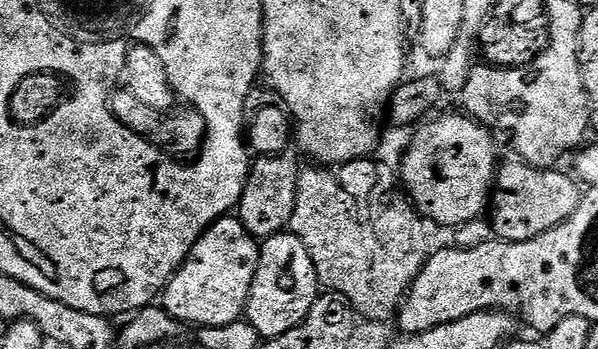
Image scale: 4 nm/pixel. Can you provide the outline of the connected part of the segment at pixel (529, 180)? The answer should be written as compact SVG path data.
M523 161L515 162L501 162L497 166L494 190L490 195L492 229L495 238L506 243L530 241L554 229L574 213L582 194L581 184L571 174L563 175L560 169L541 169Z

